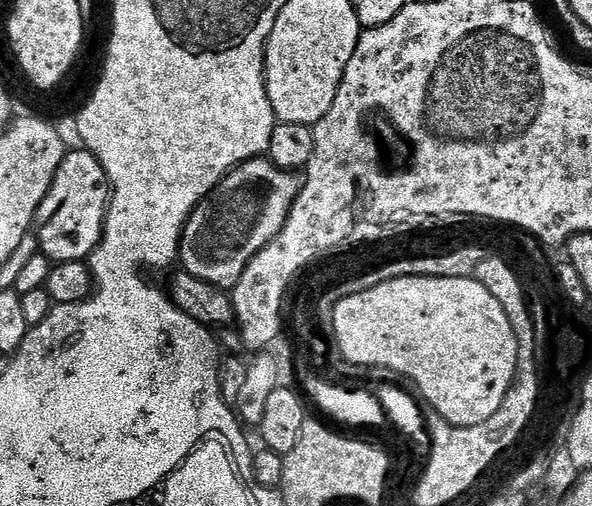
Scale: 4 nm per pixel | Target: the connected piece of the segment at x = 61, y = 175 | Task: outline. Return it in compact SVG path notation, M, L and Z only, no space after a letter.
M87 150L65 151L64 160L54 174L54 182L40 203L35 223L40 224L40 251L49 261L65 264L71 260L87 261L104 236L104 220L108 217L110 185L106 170Z

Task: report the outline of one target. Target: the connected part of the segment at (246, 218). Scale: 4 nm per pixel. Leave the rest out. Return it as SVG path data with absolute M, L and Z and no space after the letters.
M267 158L248 160L233 168L184 225L178 257L183 271L215 288L235 288L249 262L282 230L301 187L297 173L279 168Z

